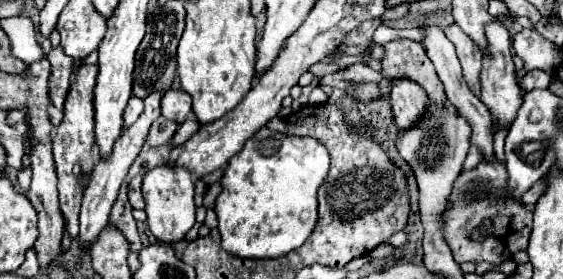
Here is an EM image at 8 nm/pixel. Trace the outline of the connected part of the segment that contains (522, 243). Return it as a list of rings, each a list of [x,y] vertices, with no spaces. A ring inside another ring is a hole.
[[[498,161],[492,163],[480,163],[476,169],[462,173],[452,189],[448,209],[444,213],[444,237],[456,257],[456,263],[464,261],[488,261],[488,263],[500,263],[512,257],[518,249],[526,249],[530,225],[532,225],[532,213],[522,207],[520,201],[504,201],[506,193],[506,167]],[[484,221],[492,221],[492,229],[488,233],[488,239],[482,243],[472,243],[468,235],[476,225],[484,225]]]

